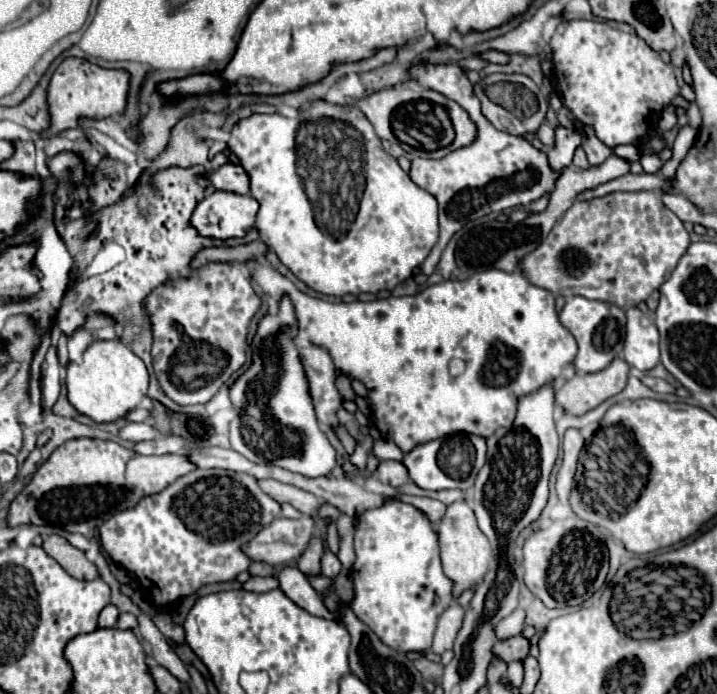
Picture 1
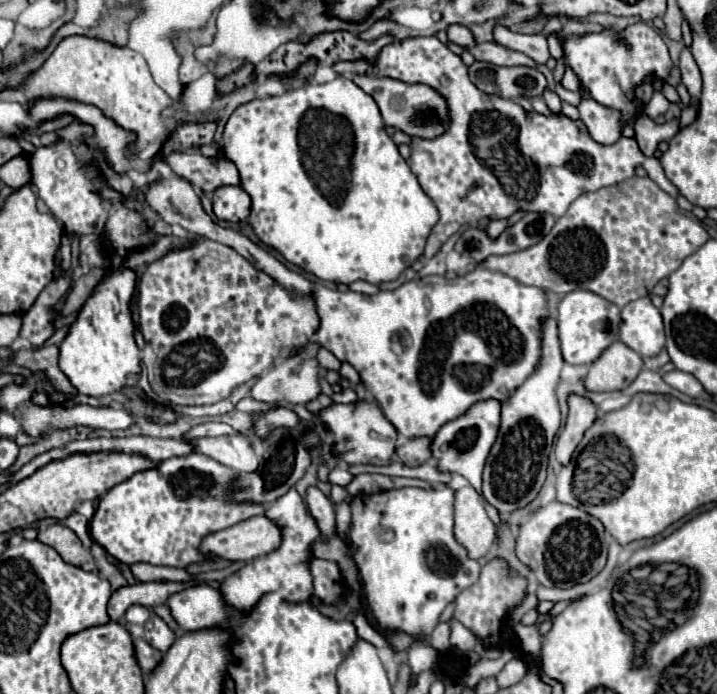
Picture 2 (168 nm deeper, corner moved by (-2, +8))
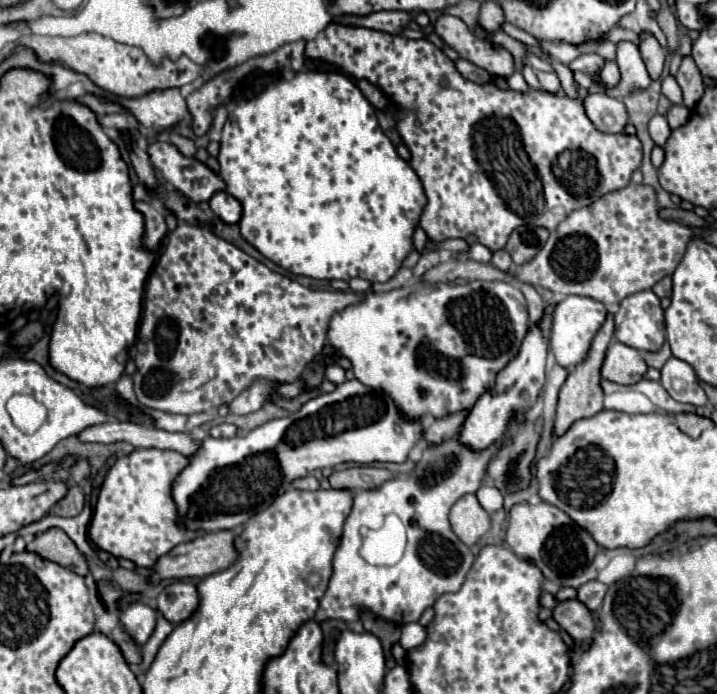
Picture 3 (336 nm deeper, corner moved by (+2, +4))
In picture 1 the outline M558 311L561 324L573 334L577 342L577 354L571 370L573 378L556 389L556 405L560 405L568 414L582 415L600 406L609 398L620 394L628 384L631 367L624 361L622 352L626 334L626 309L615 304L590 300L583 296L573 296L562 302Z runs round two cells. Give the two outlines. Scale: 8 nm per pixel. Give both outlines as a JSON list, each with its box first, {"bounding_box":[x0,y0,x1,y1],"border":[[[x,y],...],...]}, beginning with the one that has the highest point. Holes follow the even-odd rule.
[{"bounding_box":[559,295,626,373],"border":[[[578,295],[563,301],[562,305],[565,306],[563,306],[563,310],[561,306],[559,308],[559,321],[573,334],[578,346],[571,367],[573,372],[599,373],[599,370],[611,365],[614,358],[622,357],[626,334],[626,309]]]},{"bounding_box":[556,357,630,415],"border":[[[617,357],[599,373],[573,372],[571,380],[557,386],[556,405],[571,415],[590,412],[627,387],[630,369],[624,357]]]}]

